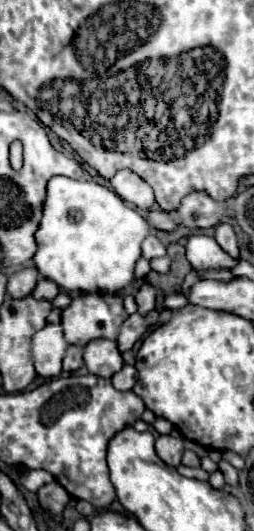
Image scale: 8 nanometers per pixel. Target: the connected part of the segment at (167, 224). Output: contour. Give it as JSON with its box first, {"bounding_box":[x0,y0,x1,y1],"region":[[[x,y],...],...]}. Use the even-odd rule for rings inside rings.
{"bounding_box":[148,208,176,232],"region":[[[150,208],[150,210],[148,210],[148,224],[150,224],[152,228],[166,230],[166,232],[176,230],[174,220],[172,220],[172,218],[170,218],[170,214],[168,214],[168,212],[164,212],[164,210],[154,210],[154,208]]]}

